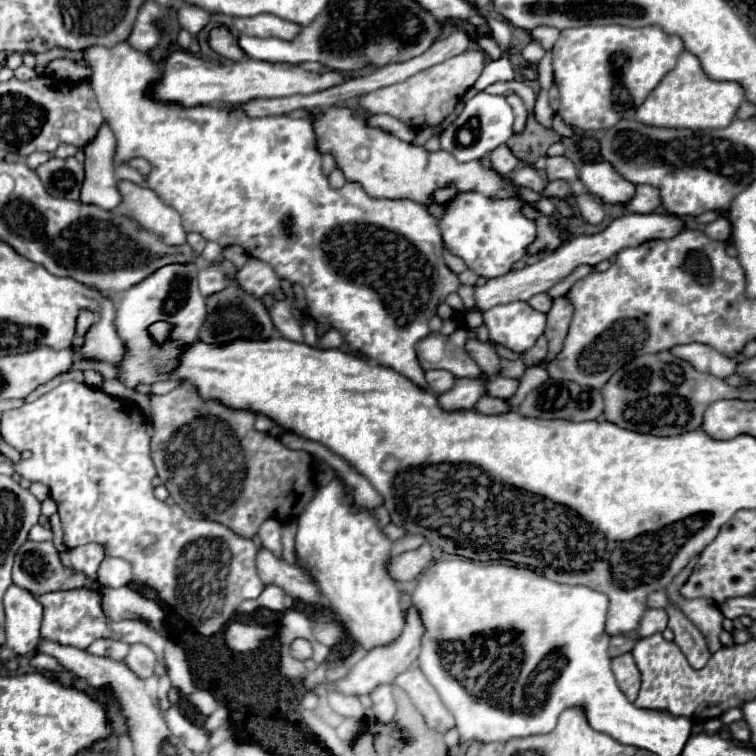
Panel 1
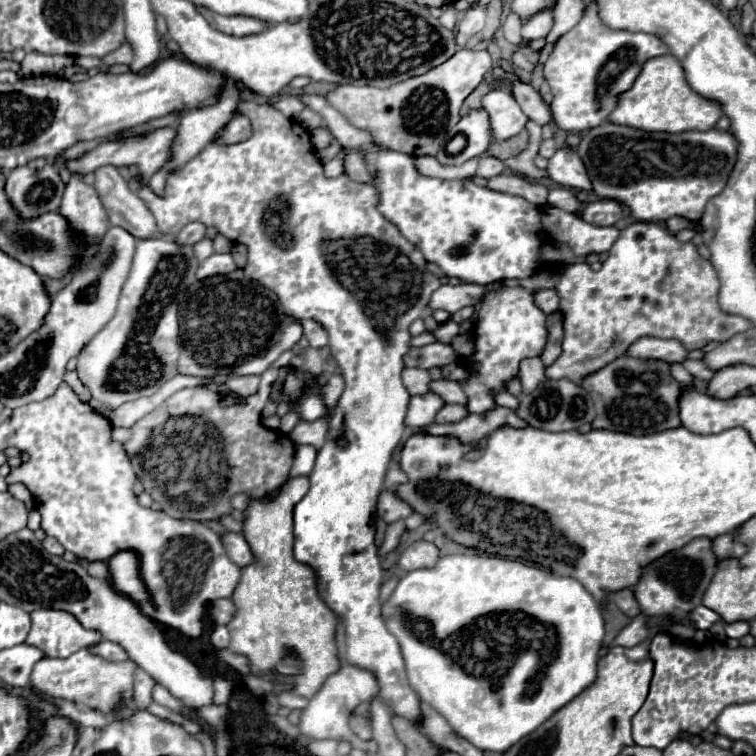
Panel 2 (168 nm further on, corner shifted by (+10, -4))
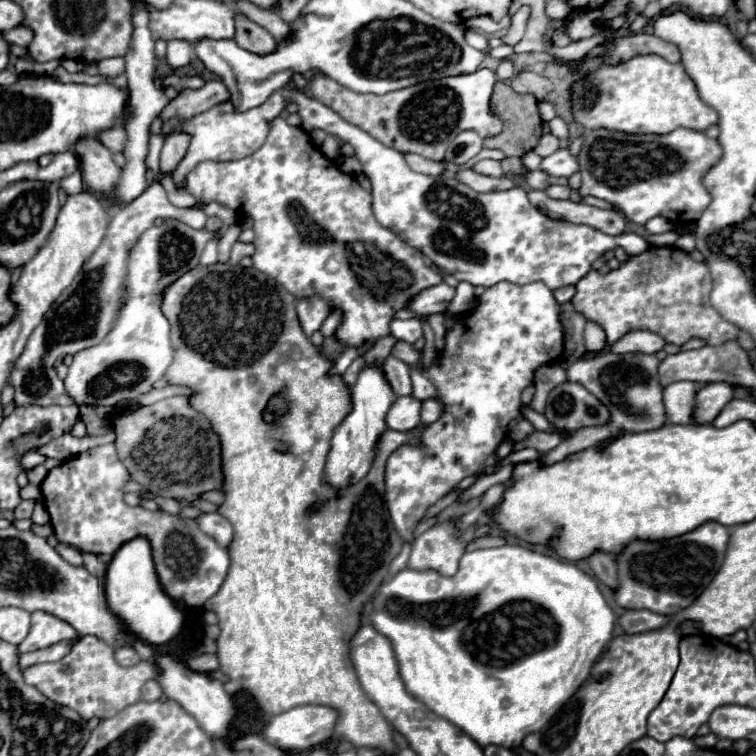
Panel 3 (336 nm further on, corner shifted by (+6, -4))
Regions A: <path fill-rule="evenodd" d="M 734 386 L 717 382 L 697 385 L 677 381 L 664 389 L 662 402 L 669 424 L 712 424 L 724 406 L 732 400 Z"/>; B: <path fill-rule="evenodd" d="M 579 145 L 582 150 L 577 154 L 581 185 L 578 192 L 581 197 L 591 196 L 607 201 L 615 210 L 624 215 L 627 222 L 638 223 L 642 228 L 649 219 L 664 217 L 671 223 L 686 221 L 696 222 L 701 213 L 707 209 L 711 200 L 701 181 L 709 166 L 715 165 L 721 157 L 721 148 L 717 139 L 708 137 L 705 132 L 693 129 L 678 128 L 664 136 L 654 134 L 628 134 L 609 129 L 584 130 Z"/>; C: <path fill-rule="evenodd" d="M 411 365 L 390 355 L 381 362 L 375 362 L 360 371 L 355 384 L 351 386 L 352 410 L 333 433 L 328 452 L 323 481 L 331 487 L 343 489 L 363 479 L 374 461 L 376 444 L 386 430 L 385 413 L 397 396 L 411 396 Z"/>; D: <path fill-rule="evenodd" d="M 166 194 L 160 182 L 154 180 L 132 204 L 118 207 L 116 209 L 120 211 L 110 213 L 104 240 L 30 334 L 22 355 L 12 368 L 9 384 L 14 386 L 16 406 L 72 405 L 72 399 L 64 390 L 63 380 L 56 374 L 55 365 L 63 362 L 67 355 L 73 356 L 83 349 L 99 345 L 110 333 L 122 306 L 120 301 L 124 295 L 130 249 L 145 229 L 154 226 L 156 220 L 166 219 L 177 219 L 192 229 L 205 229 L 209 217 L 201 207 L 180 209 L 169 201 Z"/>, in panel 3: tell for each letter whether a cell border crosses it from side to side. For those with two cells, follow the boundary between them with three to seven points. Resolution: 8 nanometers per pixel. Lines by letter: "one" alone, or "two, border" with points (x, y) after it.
A: two, border (698, 386), (692, 407), (694, 422)
B: one
C: two, border (381, 362), (380, 366), (385, 380), (396, 396)
D: one

